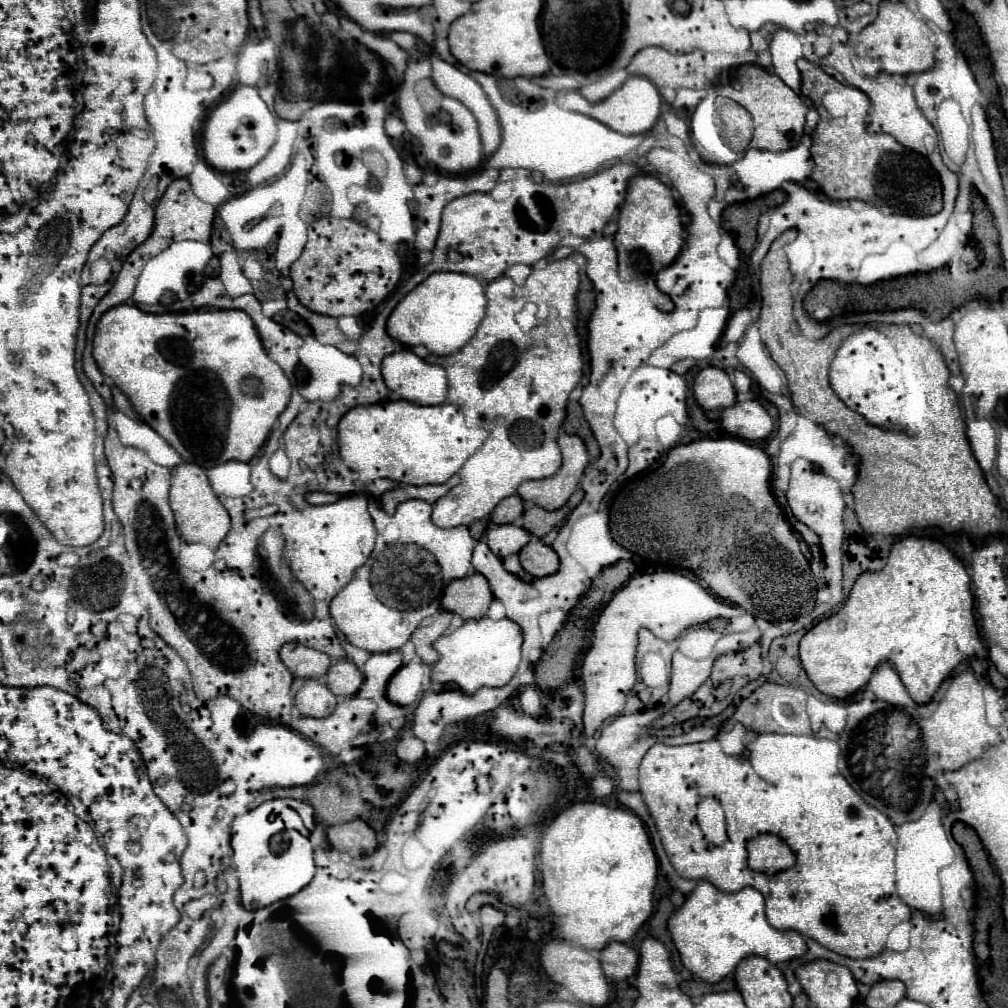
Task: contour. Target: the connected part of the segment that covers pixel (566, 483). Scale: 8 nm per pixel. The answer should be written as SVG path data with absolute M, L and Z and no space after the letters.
M563 433L559 437L559 447L563 453L561 469L553 477L525 481L519 487L519 495L525 501L533 501L543 509L561 509L577 489L579 477L583 475L589 463L585 443L577 435Z

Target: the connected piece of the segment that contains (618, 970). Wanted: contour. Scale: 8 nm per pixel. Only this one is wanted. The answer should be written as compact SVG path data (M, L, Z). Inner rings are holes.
M613 941L605 949L601 949L601 965L609 979L621 981L635 975L639 965L639 955L635 953L633 947Z

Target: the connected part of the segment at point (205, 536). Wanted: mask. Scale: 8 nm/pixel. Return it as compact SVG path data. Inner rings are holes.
M185 461L185 463L179 463L177 467L173 467L173 483L171 483L171 493L169 493L169 503L175 513L177 529L187 543L203 543L211 549L217 549L219 543L229 533L229 527L231 527L229 513L219 503L217 495L213 493L211 485L209 485L207 473L199 465Z

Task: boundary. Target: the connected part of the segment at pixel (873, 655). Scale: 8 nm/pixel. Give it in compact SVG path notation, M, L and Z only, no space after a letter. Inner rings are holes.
M917 537L897 541L889 553L885 569L877 573L863 573L855 581L845 605L835 615L821 619L799 643L799 658L807 677L821 693L840 700L865 687L873 669L881 661L891 661L911 699L923 705L933 699L935 691L953 673L953 669L969 657L989 661L973 615L971 577L945 545Z

